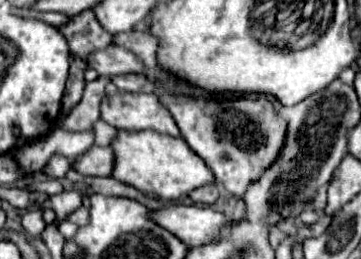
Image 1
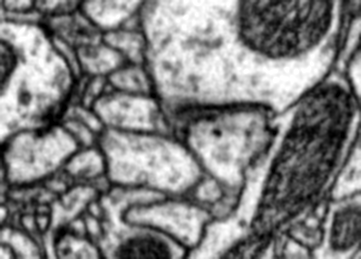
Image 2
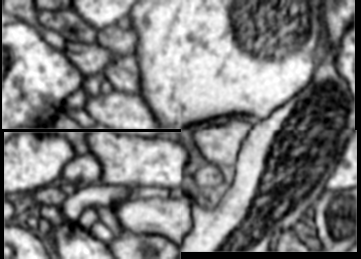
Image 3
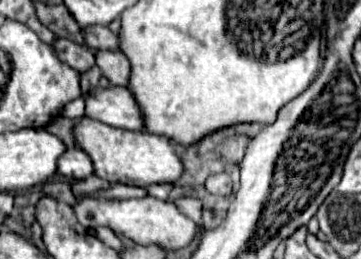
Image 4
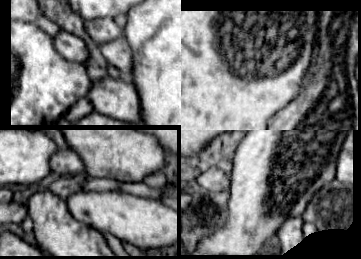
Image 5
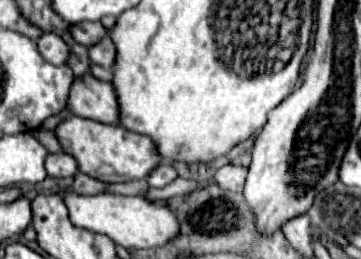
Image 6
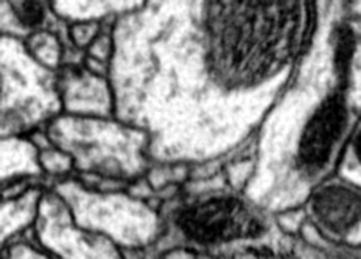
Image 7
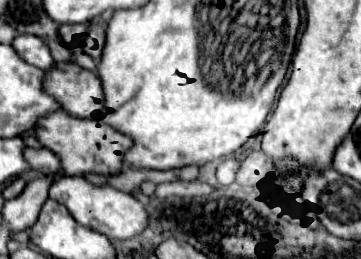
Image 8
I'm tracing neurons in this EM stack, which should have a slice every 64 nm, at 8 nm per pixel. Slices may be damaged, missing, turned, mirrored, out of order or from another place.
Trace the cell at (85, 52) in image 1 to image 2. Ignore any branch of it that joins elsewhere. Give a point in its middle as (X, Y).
(76, 30)

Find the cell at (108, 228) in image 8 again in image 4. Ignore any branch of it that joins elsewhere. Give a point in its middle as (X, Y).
(151, 222)

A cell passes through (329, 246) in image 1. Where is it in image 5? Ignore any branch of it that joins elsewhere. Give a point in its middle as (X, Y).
(346, 213)

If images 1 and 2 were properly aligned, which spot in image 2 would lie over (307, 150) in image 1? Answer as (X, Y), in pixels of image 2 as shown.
(309, 150)

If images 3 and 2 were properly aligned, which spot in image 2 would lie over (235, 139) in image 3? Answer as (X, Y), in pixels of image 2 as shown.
(240, 149)

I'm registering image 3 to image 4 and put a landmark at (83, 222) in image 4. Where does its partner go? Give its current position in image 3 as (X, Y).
(84, 221)

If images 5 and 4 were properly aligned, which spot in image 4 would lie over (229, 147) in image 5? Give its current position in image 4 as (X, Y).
(241, 148)

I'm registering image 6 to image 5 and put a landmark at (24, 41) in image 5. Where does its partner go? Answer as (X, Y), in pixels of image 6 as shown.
(13, 45)

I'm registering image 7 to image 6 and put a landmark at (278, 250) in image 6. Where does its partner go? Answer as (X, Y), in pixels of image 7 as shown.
(275, 250)

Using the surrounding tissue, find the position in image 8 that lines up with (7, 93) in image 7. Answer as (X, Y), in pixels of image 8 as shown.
(9, 93)

